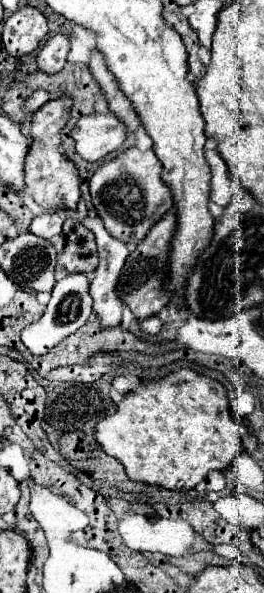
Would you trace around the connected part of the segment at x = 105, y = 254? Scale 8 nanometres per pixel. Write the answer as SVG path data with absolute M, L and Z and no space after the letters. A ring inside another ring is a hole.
M61 208L59 214L63 216L63 220L67 218L73 218L73 220L79 220L83 226L87 226L93 234L95 234L95 240L97 240L97 252L99 252L99 266L95 268L93 272L93 280L91 280L91 296L93 296L93 310L97 312L97 316L111 316L111 314L119 314L119 304L123 304L115 292L117 288L117 280L119 280L119 272L125 264L125 258L129 256L129 250L123 242L115 240L113 236L109 236L109 232L105 230L101 218L95 214L95 210L87 210L85 216L79 216L77 210L71 210L71 208Z

